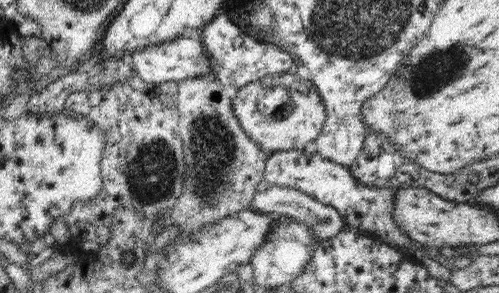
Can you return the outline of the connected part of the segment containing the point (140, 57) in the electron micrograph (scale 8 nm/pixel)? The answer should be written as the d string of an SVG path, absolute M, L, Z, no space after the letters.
M182 35L174 37L170 41L160 41L156 45L146 45L142 49L134 49L128 58L135 80L141 87L163 87L168 84L174 85L188 77L211 75L210 62L204 54L204 44L200 42L200 39L185 38Z

